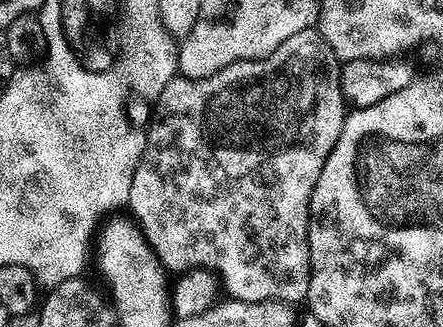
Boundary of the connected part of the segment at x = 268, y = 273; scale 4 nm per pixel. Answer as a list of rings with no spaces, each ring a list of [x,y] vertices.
[[[314,28],[300,34],[292,34],[288,42],[276,46],[272,54],[259,60],[241,60],[224,66],[216,74],[199,80],[189,80],[184,75],[175,76],[153,101],[152,115],[148,131],[145,133],[146,149],[142,152],[132,178],[132,190],[128,201],[133,219],[136,221],[146,241],[158,255],[162,267],[174,274],[191,270],[201,270],[213,274],[220,281],[227,297],[244,302],[264,302],[265,300],[282,300],[291,306],[298,306],[305,301],[310,281],[310,247],[308,246],[308,222],[310,221],[310,203],[312,190],[316,190],[316,178],[324,170],[328,154],[340,138],[340,130],[346,121],[348,103],[341,94],[341,67],[337,54],[324,42],[324,38]]]

